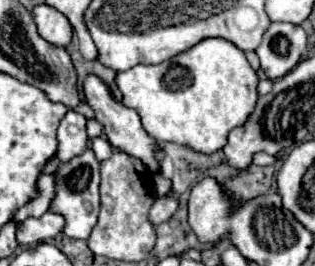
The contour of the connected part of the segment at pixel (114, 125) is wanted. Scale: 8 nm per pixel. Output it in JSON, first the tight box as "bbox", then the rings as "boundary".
{"bbox":[83,74,157,172],"boundary":[[[87,74],[87,76],[85,76],[85,80],[83,80],[83,96],[85,96],[85,102],[93,108],[97,122],[103,124],[103,130],[105,130],[107,140],[111,142],[111,146],[117,148],[117,150],[127,152],[127,154],[133,156],[133,158],[139,158],[151,172],[157,172],[157,160],[155,160],[155,156],[153,156],[157,144],[155,144],[155,140],[143,130],[143,126],[141,126],[141,122],[139,122],[139,114],[137,114],[135,110],[131,110],[131,108],[127,108],[127,106],[115,102],[115,100],[111,98],[111,94],[107,92],[103,80],[101,80],[99,76],[95,76],[95,74]]]}

